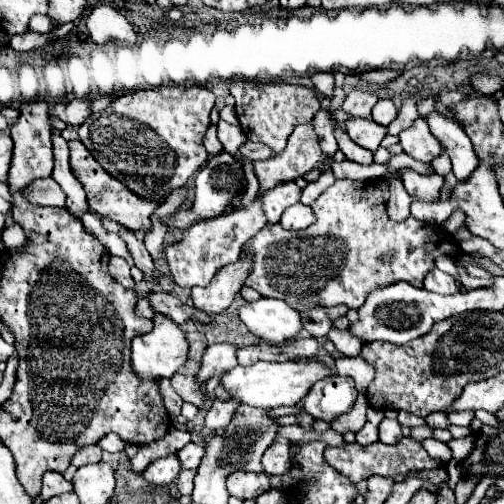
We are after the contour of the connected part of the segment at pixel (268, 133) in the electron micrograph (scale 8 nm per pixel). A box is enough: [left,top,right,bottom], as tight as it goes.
[231,83,319,153]

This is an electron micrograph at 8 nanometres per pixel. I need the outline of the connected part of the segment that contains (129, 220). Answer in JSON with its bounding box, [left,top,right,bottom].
[69,139,163,235]

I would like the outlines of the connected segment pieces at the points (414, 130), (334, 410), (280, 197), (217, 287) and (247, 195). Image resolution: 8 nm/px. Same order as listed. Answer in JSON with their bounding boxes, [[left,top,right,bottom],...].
[[399,117,441,163],[303,375,357,421],[263,181,301,223],[191,253,251,313],[242,159,259,205]]

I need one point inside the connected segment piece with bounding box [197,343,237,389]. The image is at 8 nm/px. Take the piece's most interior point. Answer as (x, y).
(219, 358)

